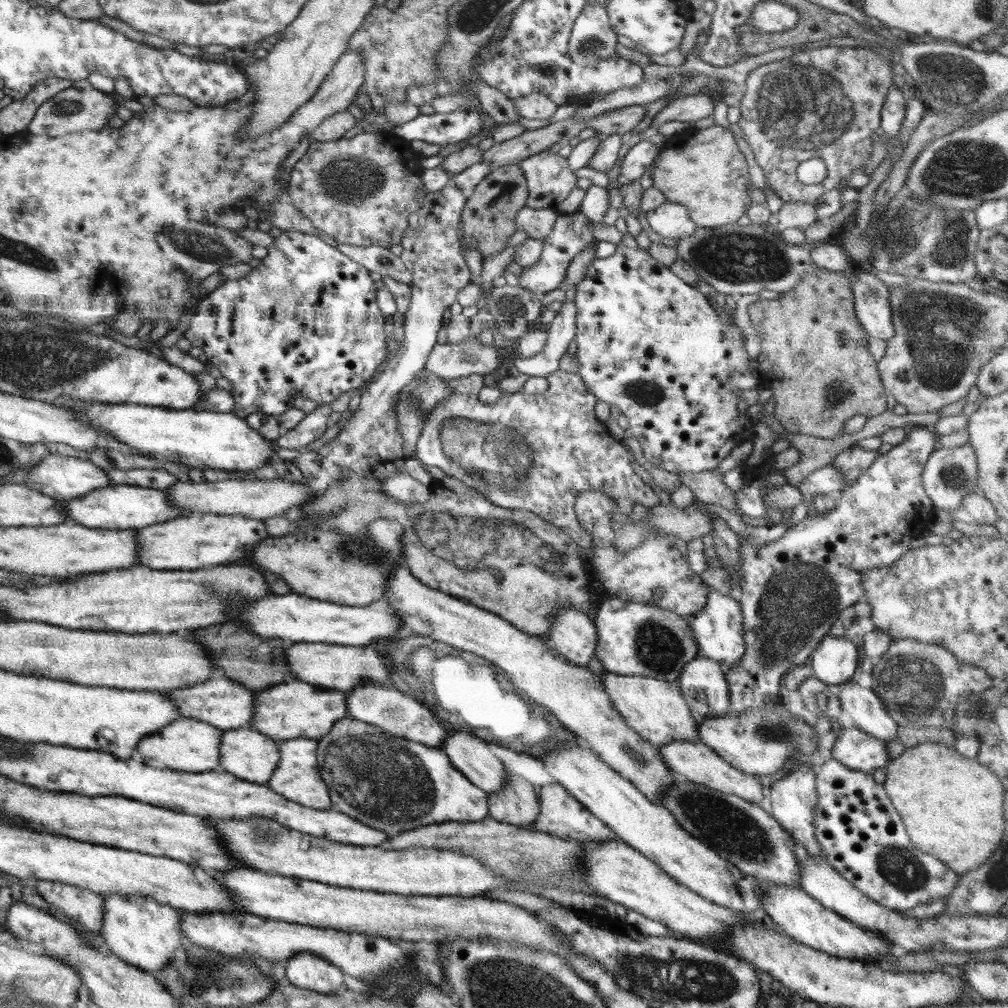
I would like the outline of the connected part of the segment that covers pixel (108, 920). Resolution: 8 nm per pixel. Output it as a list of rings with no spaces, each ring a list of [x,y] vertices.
[[[111,894],[103,897],[104,916],[101,928],[102,938],[112,954],[124,962],[148,972],[161,971],[172,959],[184,952],[180,942],[181,916],[179,909],[155,901],[144,895]]]

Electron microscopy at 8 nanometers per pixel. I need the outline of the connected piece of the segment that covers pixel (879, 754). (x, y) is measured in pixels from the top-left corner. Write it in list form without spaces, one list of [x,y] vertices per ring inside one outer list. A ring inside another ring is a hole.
[[[855,727],[840,732],[833,745],[832,759],[848,769],[873,774],[874,770],[885,769],[892,762],[886,742]]]

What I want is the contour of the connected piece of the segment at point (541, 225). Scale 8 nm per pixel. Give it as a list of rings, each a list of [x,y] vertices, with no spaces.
[[[526,206],[520,208],[520,213],[516,215],[516,230],[525,232],[528,239],[532,238],[544,243],[552,234],[559,216],[556,210]]]

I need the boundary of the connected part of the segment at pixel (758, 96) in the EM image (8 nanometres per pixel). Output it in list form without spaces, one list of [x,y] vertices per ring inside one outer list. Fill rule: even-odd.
[[[818,47],[817,49],[804,49],[799,53],[792,54],[788,59],[780,59],[778,61],[768,63],[750,71],[745,80],[746,93],[744,97],[739,100],[738,106],[741,112],[741,118],[739,119],[738,126],[742,129],[743,138],[746,144],[752,149],[756,159],[756,164],[762,168],[764,176],[767,178],[766,182],[768,186],[779,196],[779,199],[783,203],[793,202],[804,202],[810,205],[816,205],[818,198],[829,190],[835,190],[835,188],[847,182],[847,178],[858,170],[862,172],[868,161],[870,160],[872,152],[872,134],[880,132],[881,123],[881,110],[885,103],[885,98],[888,89],[894,85],[892,81],[892,69],[889,65],[890,61],[879,55],[876,52],[870,51],[869,49],[861,49],[860,47]],[[809,158],[821,158],[826,165],[827,175],[826,178],[818,184],[804,184],[797,179],[796,169],[797,166],[808,160]]]

